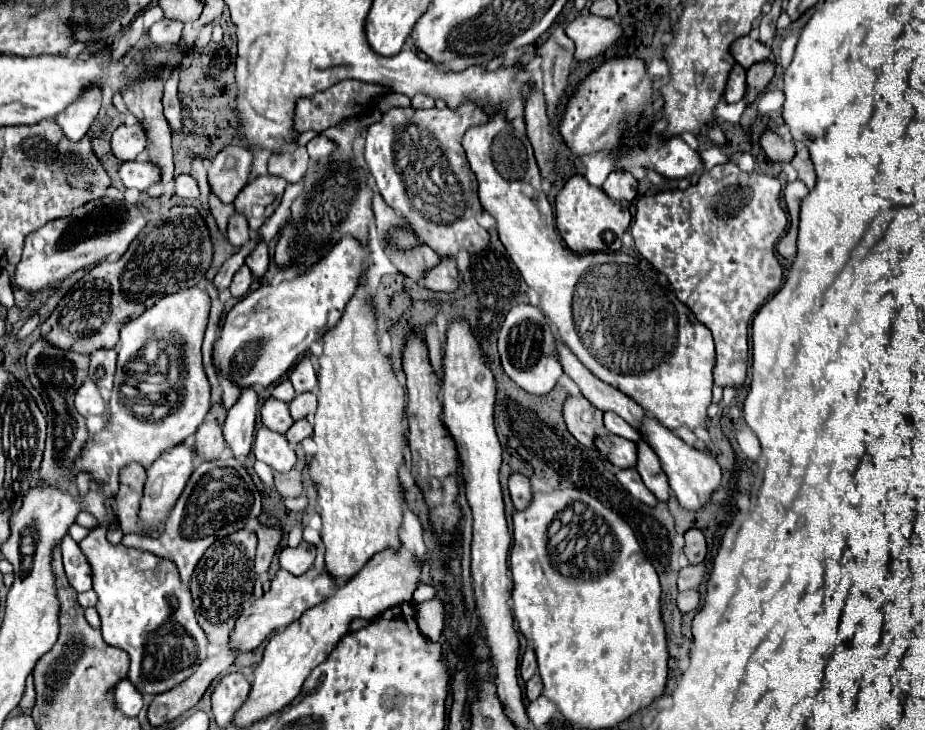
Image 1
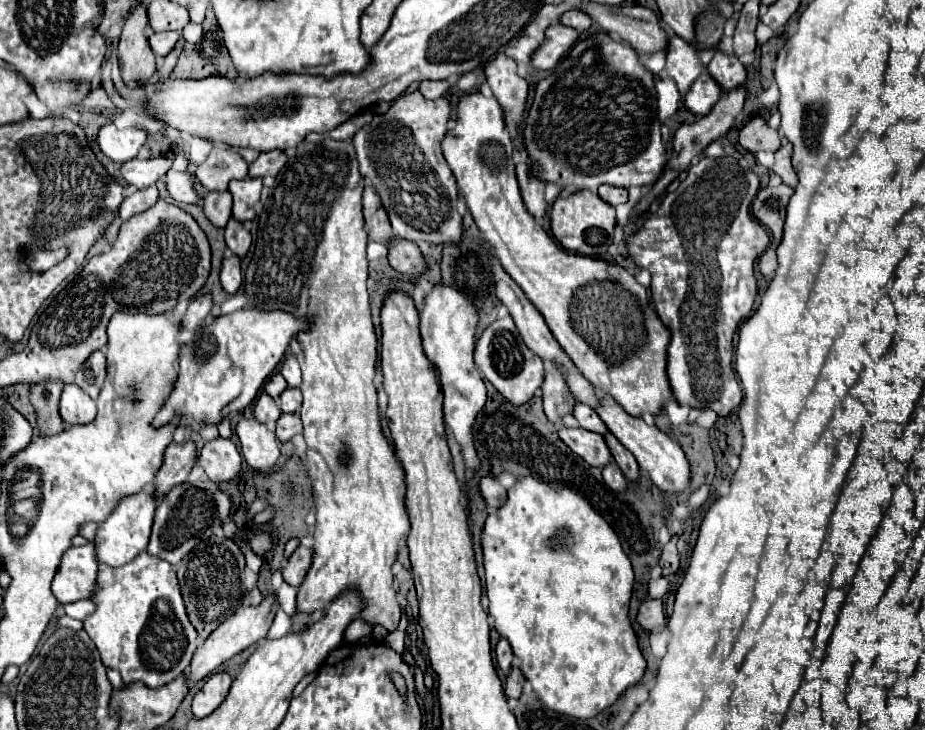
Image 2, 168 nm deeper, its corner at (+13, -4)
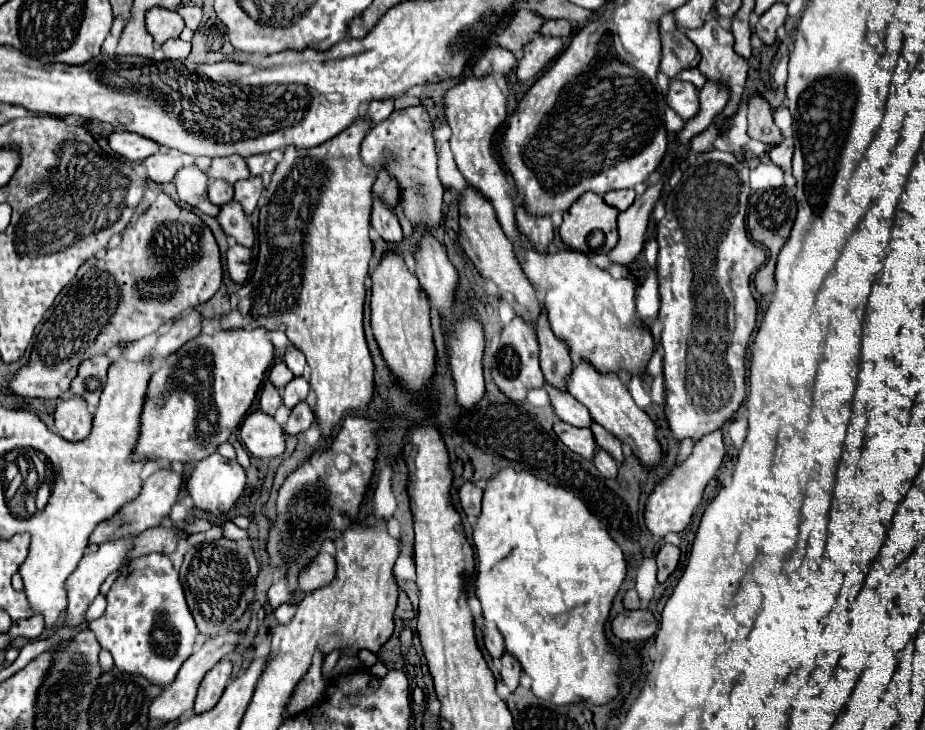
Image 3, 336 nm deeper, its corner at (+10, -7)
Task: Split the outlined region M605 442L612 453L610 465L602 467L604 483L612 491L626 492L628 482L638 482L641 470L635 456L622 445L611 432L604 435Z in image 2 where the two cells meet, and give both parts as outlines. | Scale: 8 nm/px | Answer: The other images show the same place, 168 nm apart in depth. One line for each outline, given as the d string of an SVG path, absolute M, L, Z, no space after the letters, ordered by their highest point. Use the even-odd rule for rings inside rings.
M611 432L604 435L605 442L612 453L612 460L617 463L624 477L628 482L638 482L640 480L641 470L635 456L622 445Z
M611 460L610 465L602 467L601 470L604 483L607 484L610 490L616 491L617 493L626 492L628 480L624 477L621 469L618 468L617 463L614 463L614 460Z

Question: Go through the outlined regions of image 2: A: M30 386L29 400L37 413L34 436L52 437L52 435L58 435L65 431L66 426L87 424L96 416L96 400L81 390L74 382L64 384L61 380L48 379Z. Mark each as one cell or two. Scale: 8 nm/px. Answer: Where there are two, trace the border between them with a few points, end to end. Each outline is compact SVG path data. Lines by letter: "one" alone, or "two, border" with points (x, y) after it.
A: two, border (64, 384), (59, 397), (58, 412), (66, 425)

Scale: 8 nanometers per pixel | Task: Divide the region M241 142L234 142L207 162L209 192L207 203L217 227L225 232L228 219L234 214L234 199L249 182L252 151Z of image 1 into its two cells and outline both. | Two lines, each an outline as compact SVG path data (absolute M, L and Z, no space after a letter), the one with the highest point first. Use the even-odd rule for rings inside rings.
M234 142L207 162L211 193L223 203L233 204L242 188L249 182L252 151L241 142Z
M209 192L207 203L208 210L214 217L217 227L220 228L220 231L225 232L228 225L228 219L231 214L235 212L234 205L223 203L222 200L219 200L219 197L214 196L211 192Z

